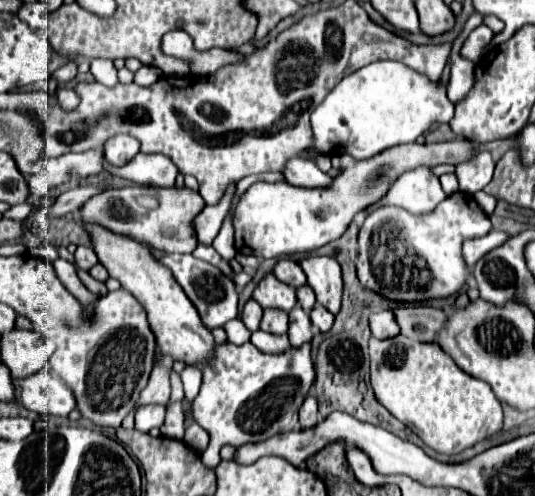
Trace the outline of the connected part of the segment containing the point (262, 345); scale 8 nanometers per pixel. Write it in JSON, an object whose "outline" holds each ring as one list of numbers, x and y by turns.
{"outline":[[262,330,252,332,250,342,252,342,258,350,268,352,268,354,272,354,272,352,286,352,286,350,290,348,288,336,274,336,274,334,262,332]]}

